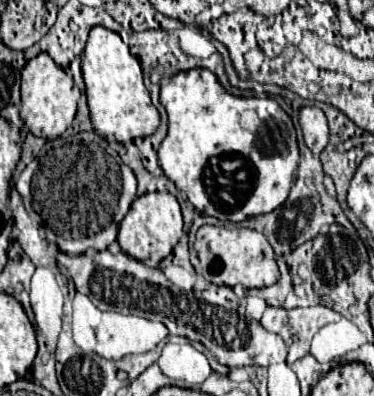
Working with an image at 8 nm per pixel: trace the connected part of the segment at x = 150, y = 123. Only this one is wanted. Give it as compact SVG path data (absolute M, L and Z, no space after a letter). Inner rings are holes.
M93 27L83 51L81 71L87 85L87 103L91 111L93 129L103 135L109 143L129 143L135 139L149 137L159 127L159 113L151 103L149 91L143 83L141 67L135 55L129 53L129 47L123 39L105 27Z

